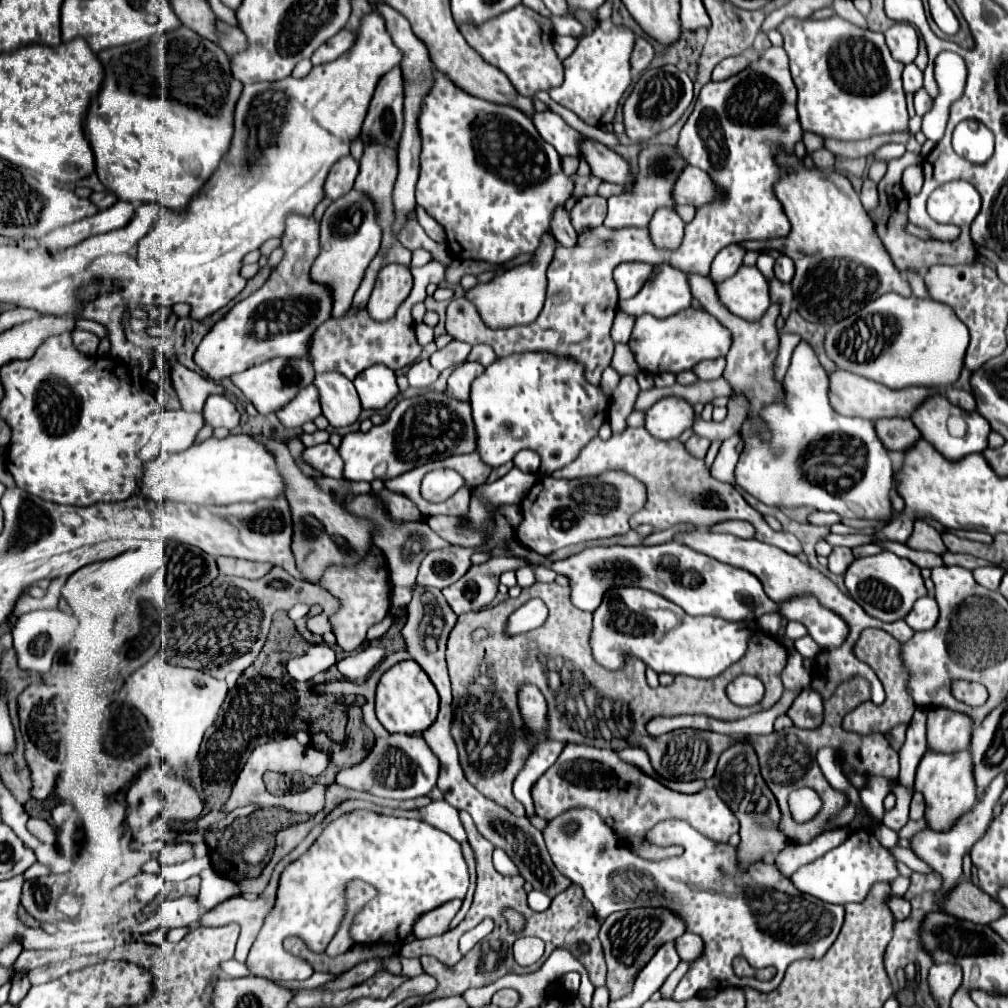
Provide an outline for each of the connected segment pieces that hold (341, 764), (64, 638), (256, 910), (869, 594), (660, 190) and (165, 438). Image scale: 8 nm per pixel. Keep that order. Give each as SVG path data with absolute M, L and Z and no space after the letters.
M357 706L349 708L349 724L347 724L347 742L341 748L335 748L331 752L331 766L327 772L319 776L321 784L335 784L335 776L351 766L357 766L367 758L367 754L375 746L375 736L371 730L363 724L363 718L357 712Z
M57 608L35 610L35 612L23 614L13 628L13 644L15 644L19 668L29 670L29 672L37 672L37 674L49 672L53 668L57 652L71 640L75 624L77 624L77 620L71 614L61 612Z
M277 866L273 876L271 876L267 890L257 900L245 900L245 898L235 896L235 898L221 902L219 906L215 906L211 912L207 912L201 918L201 926L223 926L223 924L229 924L229 922L241 924L241 936L239 936L237 952L235 952L235 958L239 962L245 962L247 952L249 952L251 944L255 942L267 914L275 906L281 872L283 872L283 868Z
M881 552L875 556L853 560L853 564L845 572L845 586L851 598L859 602L859 606L863 606L867 614L883 622L895 622L899 618L905 618L913 608L915 600L927 594L919 566L915 566L907 558L899 558L893 552Z
M643 146L639 154L635 190L627 190L619 196L609 198L609 212L603 226L611 230L625 228L625 226L647 226L657 208L675 204L671 198L671 186L675 184L675 174L679 174L683 166L687 164L683 162L683 158L679 158L679 154L675 154L673 146Z
M185 410L163 412L157 424L161 450L167 454L177 454L187 450L193 444L201 426L203 426L201 414L191 414Z

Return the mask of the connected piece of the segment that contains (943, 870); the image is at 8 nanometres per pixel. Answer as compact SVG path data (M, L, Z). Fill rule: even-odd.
M1001 772L997 778L993 778L993 782L987 786L987 790L979 796L977 804L969 812L965 812L951 826L951 830L947 830L947 832L927 830L927 834L919 834L919 838L915 838L915 842L911 842L913 852L921 860L925 860L935 872L941 874L941 878L943 878L943 886L939 890L941 898L947 896L959 884L959 880L963 876L963 858L965 858L965 854L971 852L971 848L975 846L975 842L979 842L985 836L985 832L987 832L987 828L989 828L989 824L993 820L993 810L999 804L999 798L1001 798L1001 794L1003 794L1005 788L1007 788L1007 772Z

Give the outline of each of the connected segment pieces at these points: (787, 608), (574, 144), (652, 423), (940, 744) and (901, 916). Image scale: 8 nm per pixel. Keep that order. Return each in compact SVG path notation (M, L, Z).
M813 594L793 596L785 600L783 604L779 604L779 612L789 621L803 622L809 636L819 644L821 650L839 648L849 634L847 622L833 610L821 606Z
M545 110L537 112L533 116L533 124L539 130L541 138L549 142L559 156L579 156L581 154L581 144L585 142L585 136L571 128L559 114Z
M663 398L645 412L645 430L657 440L679 438L679 434L691 426L693 426L693 408L681 398Z
M931 708L927 714L927 744L931 750L955 752L969 748L973 734L973 718L949 708Z
M891 896L891 912L897 916L897 920L907 920L911 916L911 904L905 898L899 896Z

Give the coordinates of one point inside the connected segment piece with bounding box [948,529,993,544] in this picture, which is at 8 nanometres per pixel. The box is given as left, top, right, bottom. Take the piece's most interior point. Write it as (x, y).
(983, 537)

